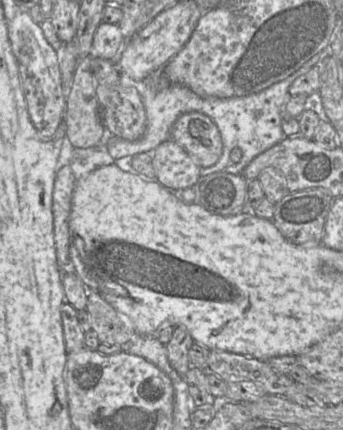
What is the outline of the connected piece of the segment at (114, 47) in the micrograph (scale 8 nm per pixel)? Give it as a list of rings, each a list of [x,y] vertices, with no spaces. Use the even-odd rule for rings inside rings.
[[[101,22],[95,31],[89,56],[116,61],[125,43],[118,24]]]

